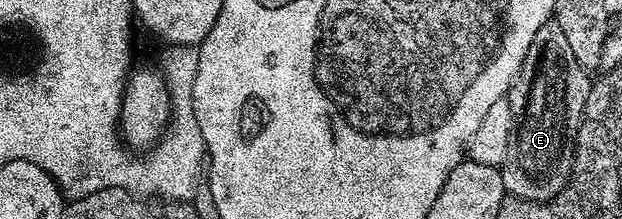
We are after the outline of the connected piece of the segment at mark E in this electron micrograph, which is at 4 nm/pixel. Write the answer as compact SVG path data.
M549 21L534 33L534 41L522 61L522 69L512 82L506 96L512 110L512 136L510 149L502 168L504 190L513 199L525 199L528 203L546 203L556 198L572 177L572 166L576 156L576 138L580 122L584 120L586 101L590 97L593 80L589 72L578 65L574 52L566 41L562 29L554 21Z

